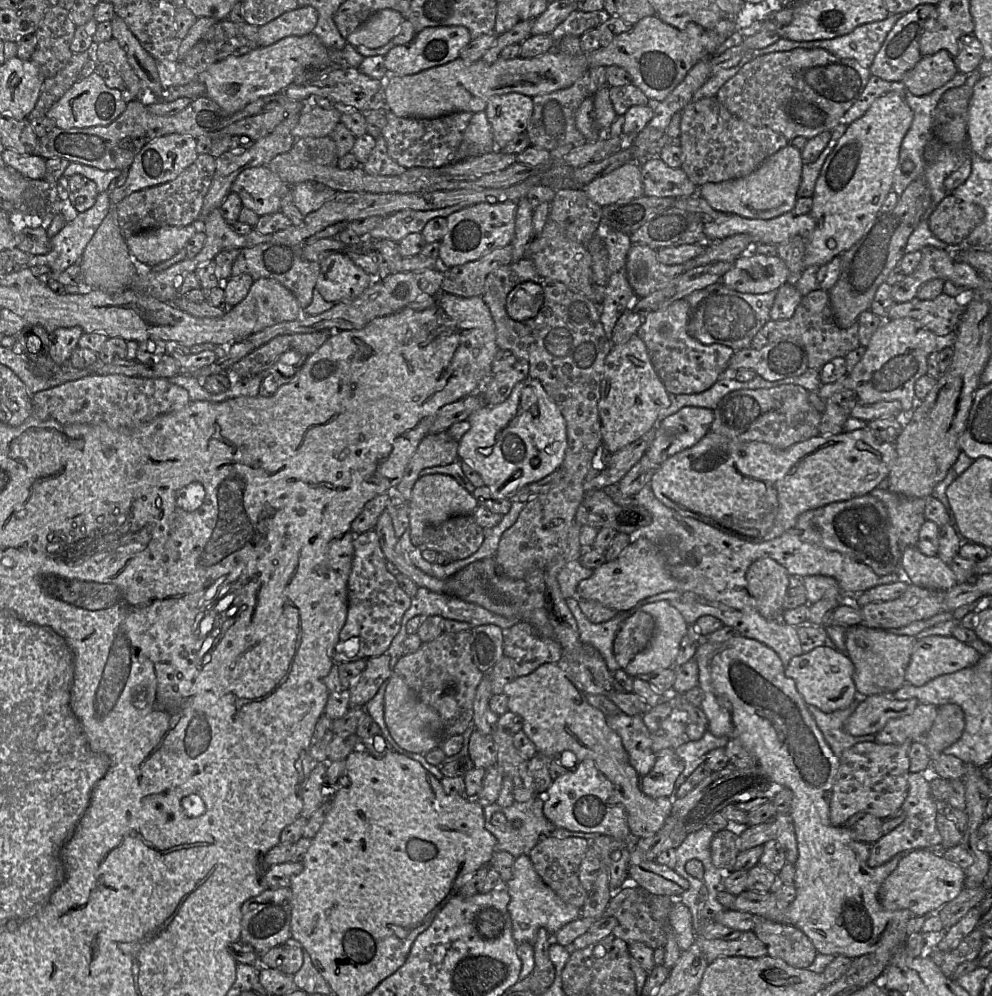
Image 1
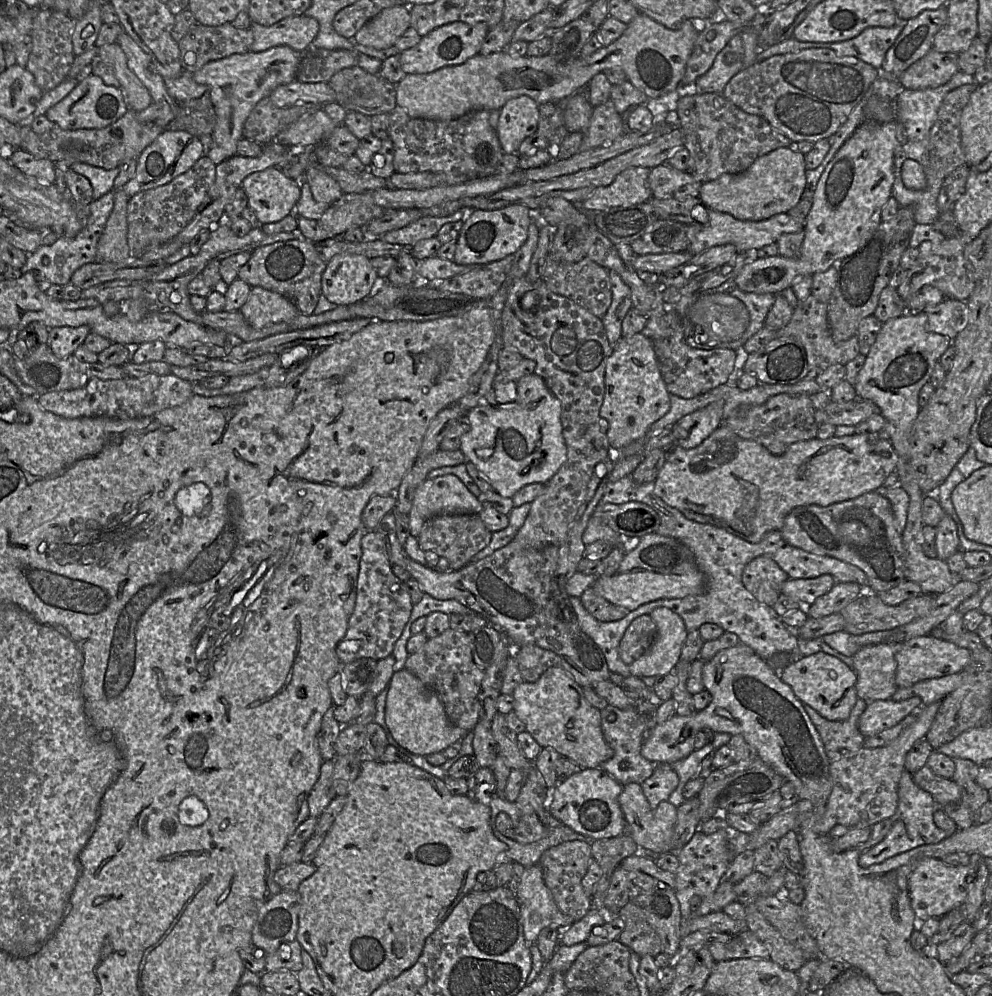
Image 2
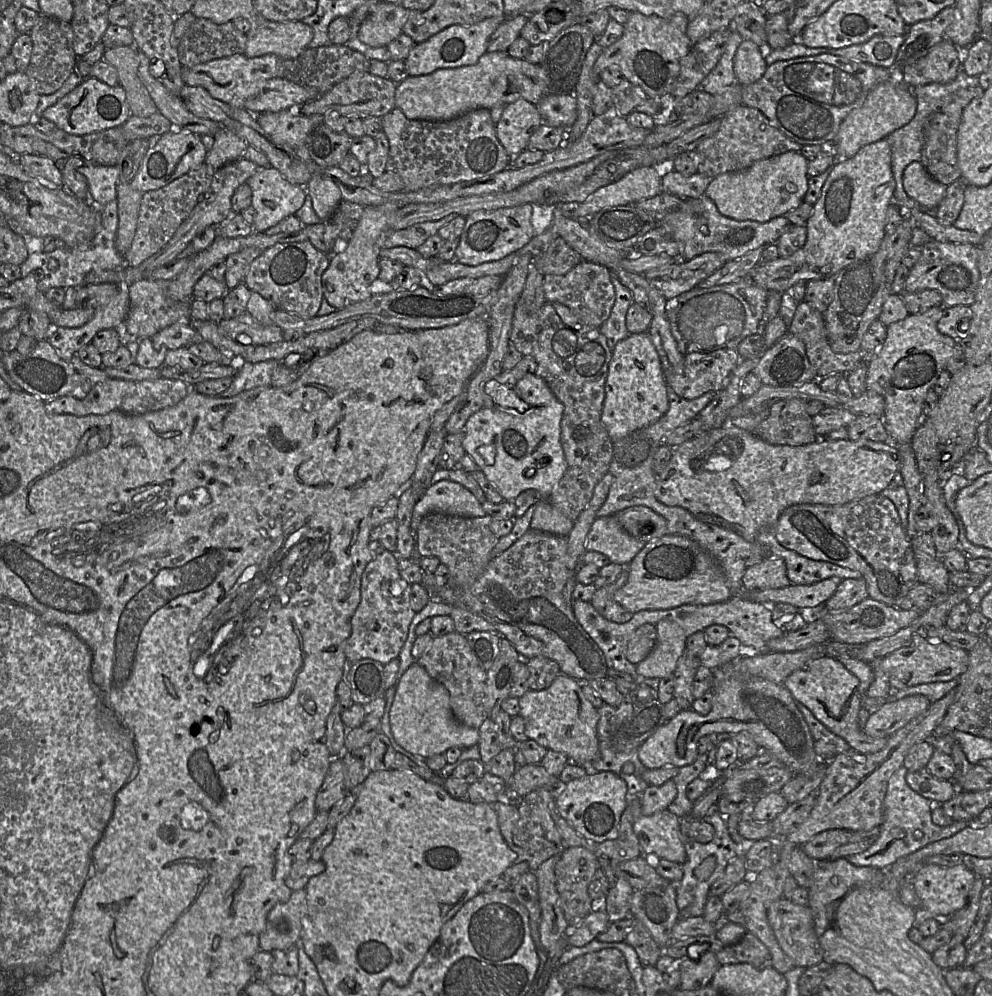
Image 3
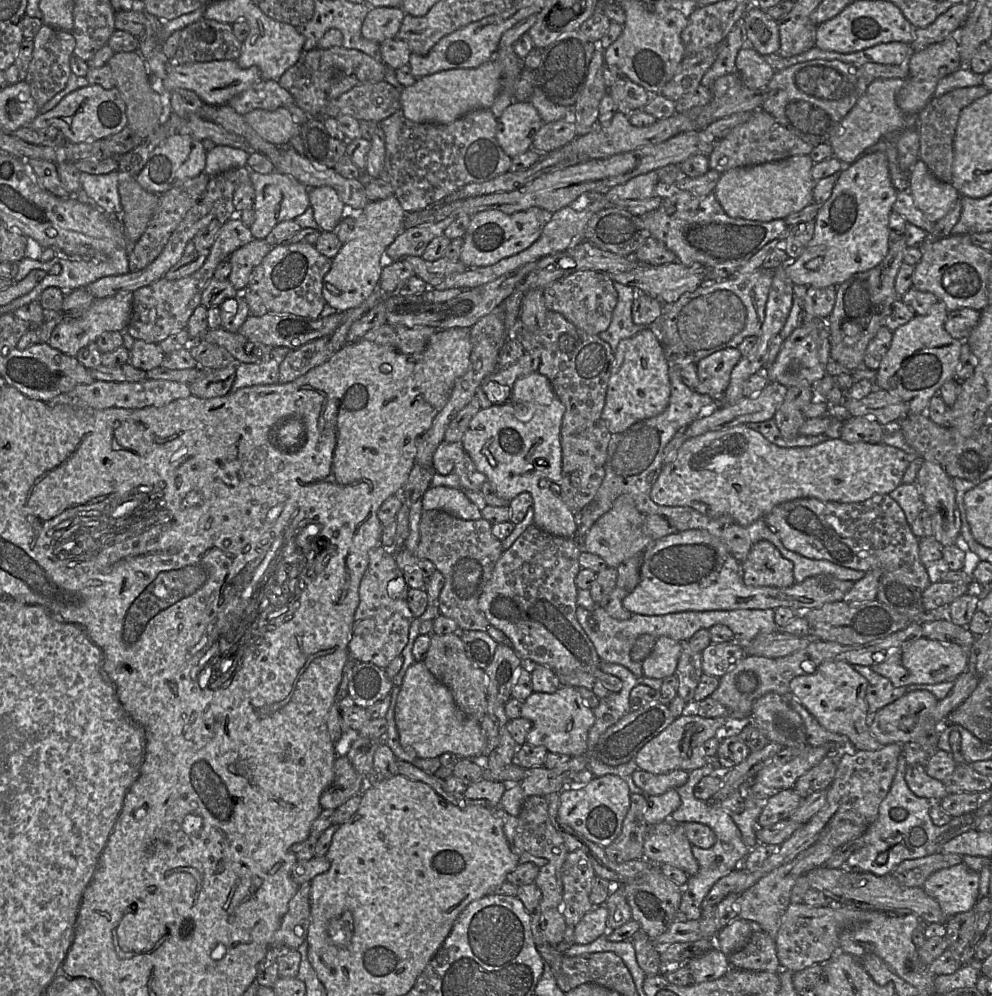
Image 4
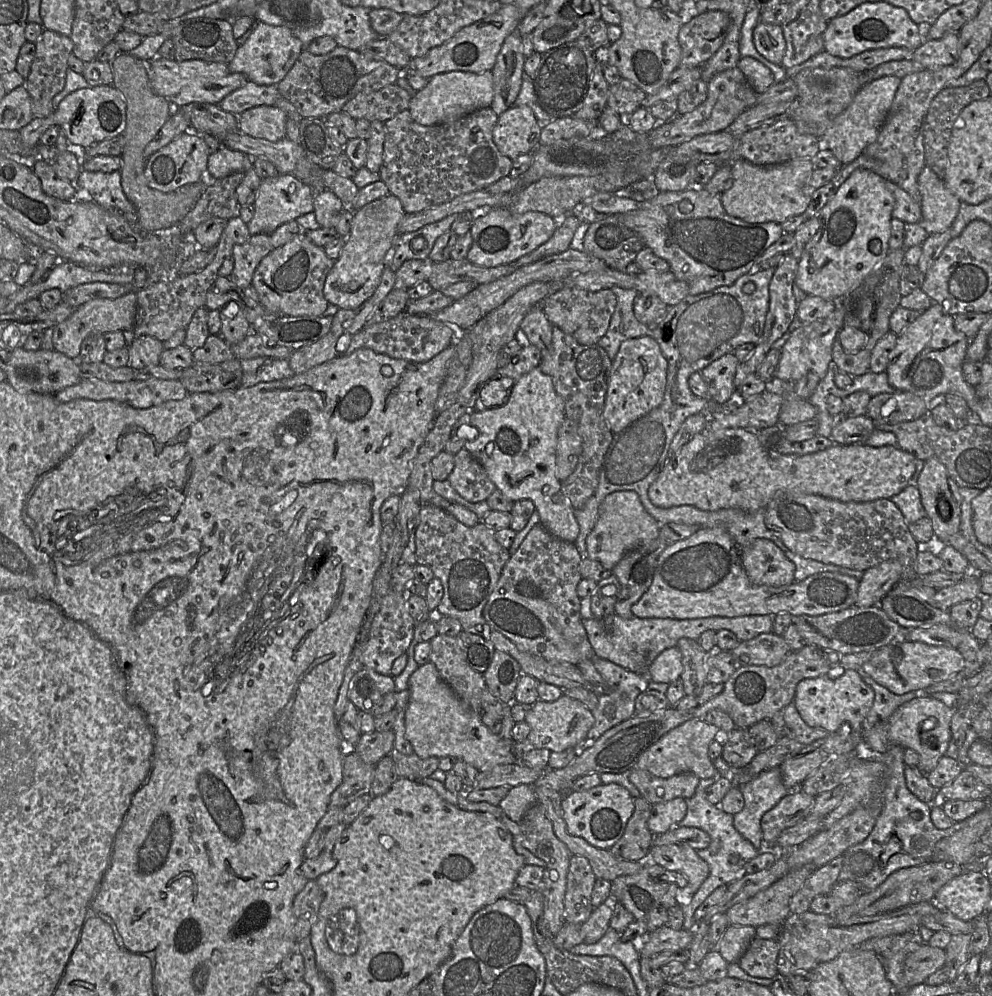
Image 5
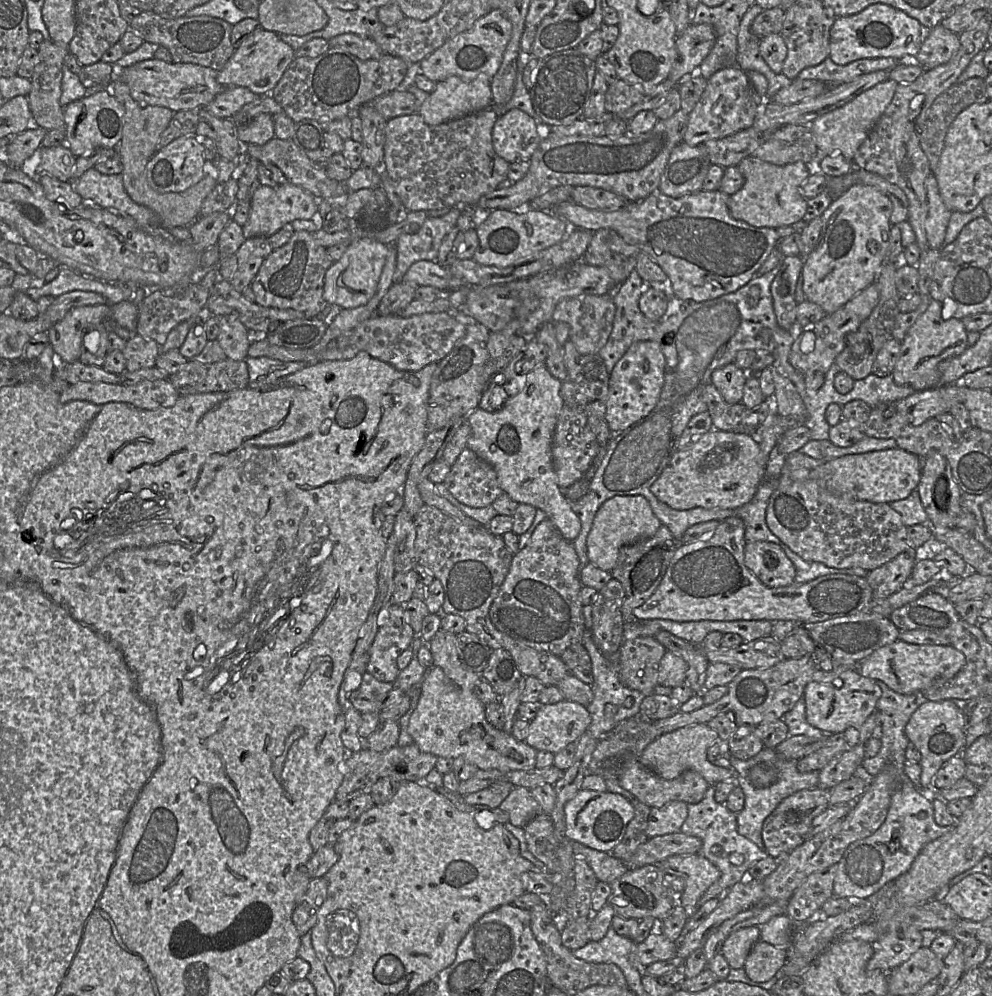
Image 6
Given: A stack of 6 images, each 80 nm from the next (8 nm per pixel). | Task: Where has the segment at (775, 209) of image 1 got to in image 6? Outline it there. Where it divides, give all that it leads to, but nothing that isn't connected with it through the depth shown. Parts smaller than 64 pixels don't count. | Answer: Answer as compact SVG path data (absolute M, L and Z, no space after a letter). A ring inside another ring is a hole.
M749 156L740 161L738 169L745 179L743 187L730 195L728 208L733 218L762 228L777 229L800 221L807 210L807 199L802 194L802 184L809 177L806 163L795 162L778 166Z

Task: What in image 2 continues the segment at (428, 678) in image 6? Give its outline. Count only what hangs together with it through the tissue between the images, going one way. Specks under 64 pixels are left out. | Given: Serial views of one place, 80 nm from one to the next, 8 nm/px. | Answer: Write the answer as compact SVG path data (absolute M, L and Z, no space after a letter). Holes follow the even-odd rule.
M406 669L394 672L389 682L385 719L392 736L402 747L424 757L444 751L454 742L462 740L469 732L454 725L438 695Z

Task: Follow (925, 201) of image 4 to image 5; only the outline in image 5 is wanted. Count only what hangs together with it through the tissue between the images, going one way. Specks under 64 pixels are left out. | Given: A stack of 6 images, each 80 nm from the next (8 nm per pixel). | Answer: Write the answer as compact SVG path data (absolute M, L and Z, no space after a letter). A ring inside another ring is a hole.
M927 166L918 177L918 189L923 228L929 235L948 230L958 214L961 200Z

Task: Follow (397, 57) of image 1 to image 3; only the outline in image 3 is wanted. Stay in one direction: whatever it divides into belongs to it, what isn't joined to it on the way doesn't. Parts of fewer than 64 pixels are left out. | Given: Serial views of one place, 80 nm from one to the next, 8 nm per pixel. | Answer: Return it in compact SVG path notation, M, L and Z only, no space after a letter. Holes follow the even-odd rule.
M505 16L490 17L469 26L451 25L426 41L415 44L404 61L409 76L422 76L438 69L474 65L487 52L488 41Z

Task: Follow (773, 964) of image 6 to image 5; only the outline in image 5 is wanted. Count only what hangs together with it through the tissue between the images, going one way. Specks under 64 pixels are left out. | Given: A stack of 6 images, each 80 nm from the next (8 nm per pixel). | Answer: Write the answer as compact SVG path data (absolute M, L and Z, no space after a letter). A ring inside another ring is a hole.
M755 937L737 964L750 976L774 979L778 974L778 954L777 939Z

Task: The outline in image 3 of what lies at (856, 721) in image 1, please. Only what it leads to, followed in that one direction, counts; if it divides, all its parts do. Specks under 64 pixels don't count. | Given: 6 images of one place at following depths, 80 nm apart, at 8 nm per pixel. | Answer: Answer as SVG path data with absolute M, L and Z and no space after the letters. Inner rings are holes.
M921 694L888 700L869 714L863 730L871 737L889 738L913 718L925 712L930 704L930 700Z

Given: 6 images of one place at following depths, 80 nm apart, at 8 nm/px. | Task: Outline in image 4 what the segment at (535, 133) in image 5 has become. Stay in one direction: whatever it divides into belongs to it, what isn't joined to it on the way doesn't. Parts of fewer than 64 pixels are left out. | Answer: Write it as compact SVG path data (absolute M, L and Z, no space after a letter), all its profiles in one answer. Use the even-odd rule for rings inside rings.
M513 102L497 119L496 139L511 159L531 149L543 121L529 102Z

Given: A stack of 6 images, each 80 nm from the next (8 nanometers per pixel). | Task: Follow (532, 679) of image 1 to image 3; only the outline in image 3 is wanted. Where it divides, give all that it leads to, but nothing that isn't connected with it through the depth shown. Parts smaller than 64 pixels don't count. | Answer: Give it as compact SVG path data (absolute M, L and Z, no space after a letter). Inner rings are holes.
M560 673L550 687L538 691L529 689L518 700L519 715L524 720L528 738L547 749L564 753L572 763L590 769L592 761L599 753L599 715L582 693L581 682ZM668 809L650 816L641 814L633 825L643 854L655 854L679 864L685 863L686 837L682 834L682 819Z

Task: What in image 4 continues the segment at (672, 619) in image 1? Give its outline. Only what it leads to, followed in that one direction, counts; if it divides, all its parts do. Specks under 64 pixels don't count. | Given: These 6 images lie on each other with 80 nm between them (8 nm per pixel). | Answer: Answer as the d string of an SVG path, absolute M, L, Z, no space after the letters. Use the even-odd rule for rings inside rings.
M667 636L657 637L651 653L642 661L644 676L663 680L675 675L681 652L680 642Z

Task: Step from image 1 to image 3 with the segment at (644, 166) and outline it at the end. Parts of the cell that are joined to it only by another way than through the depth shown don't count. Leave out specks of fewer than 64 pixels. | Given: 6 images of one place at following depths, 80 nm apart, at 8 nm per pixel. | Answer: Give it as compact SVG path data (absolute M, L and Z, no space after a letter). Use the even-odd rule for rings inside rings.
M669 171L661 177L661 192L679 198L700 198L712 180L712 177L701 173L683 176L676 171Z

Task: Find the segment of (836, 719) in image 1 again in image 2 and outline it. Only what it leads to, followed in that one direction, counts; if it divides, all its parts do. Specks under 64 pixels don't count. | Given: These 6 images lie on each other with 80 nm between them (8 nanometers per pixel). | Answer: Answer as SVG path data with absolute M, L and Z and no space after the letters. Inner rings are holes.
M858 698L846 720L830 721L808 704L803 703L803 707L818 731L826 755L831 762L841 758L841 749L855 751L863 746L865 737L858 729L858 720L867 704L864 699Z

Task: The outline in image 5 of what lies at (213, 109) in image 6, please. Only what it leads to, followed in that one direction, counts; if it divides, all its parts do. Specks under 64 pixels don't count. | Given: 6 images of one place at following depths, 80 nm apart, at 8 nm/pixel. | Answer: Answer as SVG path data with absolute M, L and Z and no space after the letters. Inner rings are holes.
M248 82L245 86L224 97L217 106L235 116L258 106L275 106L283 98L277 85L259 85Z

